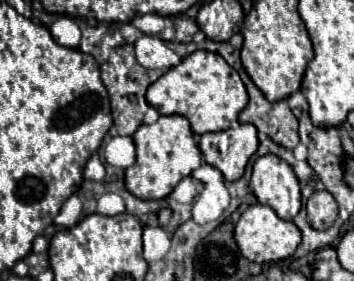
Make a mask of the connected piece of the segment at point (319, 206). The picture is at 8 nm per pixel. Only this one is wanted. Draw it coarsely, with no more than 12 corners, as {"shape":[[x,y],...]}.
{"shape":[[327,190],[313,192],[305,208],[311,226],[331,228],[337,202]]}

